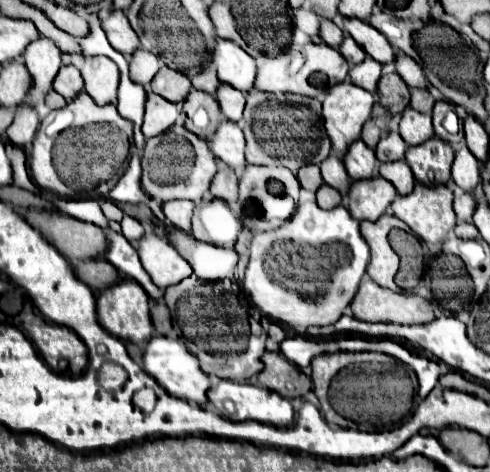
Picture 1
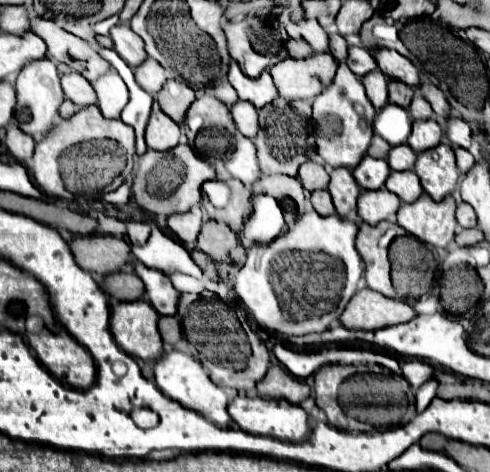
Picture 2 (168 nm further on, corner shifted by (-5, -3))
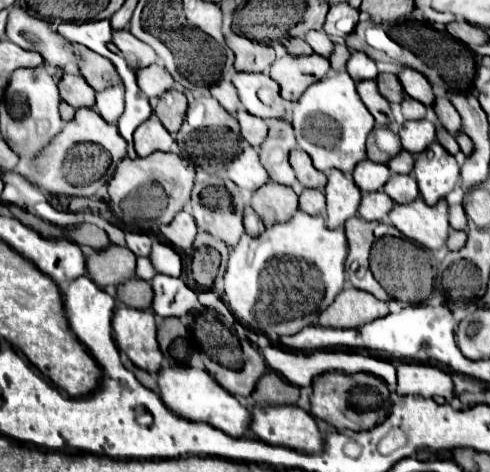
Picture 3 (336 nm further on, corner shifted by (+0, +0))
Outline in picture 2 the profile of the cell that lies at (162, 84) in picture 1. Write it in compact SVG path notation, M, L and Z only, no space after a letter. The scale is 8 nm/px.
M171 79L171 81L167 81L167 83L163 85L163 89L157 93L157 101L159 101L161 109L163 109L173 121L181 123L183 117L185 117L185 113L187 113L187 109L189 109L189 105L195 101L195 91L193 91L189 85Z

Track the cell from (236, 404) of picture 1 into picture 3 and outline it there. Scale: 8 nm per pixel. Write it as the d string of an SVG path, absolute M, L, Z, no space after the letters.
M298 406L254 408L250 430L266 444L296 452L318 454L324 448L316 420Z

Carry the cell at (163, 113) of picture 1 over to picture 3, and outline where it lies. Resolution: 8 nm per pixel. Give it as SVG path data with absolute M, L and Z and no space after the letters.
M156 114L148 122L136 128L134 132L134 150L138 156L148 156L156 150L160 152L170 152L174 144L174 138L168 134L168 130L158 122Z

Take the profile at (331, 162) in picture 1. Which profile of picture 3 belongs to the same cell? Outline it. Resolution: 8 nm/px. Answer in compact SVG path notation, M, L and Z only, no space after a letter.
M340 170L328 172L328 184L326 184L326 206L328 206L328 228L344 226L344 222L358 212L360 204L360 188L354 184L352 178L342 174Z

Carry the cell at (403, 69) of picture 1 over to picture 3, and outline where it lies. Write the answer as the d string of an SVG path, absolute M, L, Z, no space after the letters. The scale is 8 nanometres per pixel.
M438 96L434 102L434 112L440 120L440 124L450 132L450 134L458 134L462 132L462 118L456 112L456 108L450 104L450 100L446 96Z

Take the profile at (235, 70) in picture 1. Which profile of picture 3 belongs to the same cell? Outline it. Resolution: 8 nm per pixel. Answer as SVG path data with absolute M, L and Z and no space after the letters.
M238 72L232 78L232 84L236 86L246 112L250 112L250 114L254 114L258 118L264 118L264 120L268 120L268 118L276 118L276 120L284 118L286 110L284 110L284 104L282 104L284 100L280 96L274 98L272 106L262 104L260 98L258 98L258 90L272 84L270 76L266 76L266 74L240 74Z

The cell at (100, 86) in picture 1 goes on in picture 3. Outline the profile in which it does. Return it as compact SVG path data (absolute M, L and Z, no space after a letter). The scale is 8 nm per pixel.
M110 86L104 92L96 94L96 110L108 124L118 124L118 118L124 112L124 86Z

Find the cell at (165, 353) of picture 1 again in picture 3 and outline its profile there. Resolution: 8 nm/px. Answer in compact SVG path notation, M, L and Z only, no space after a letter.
M164 366L158 374L158 386L162 402L180 418L206 422L222 432L230 434L232 438L248 436L248 428L252 422L252 414L244 408L232 394L228 394L208 372L192 368L192 366Z

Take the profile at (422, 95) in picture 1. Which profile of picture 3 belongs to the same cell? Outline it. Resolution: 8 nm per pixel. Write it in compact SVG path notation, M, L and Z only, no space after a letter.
M406 96L402 100L402 114L406 120L422 120L426 116L426 108L424 108L424 104Z

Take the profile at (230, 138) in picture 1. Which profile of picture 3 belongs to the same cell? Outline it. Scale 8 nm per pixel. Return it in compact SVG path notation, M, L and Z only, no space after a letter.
M242 142L242 154L234 158L228 166L228 176L234 184L238 184L244 190L258 190L260 186L270 182L268 172L258 160L256 148L252 148L248 142Z

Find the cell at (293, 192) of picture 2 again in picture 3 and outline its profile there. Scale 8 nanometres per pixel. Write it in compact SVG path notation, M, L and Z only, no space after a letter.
M270 182L270 184L262 186L260 190L256 190L252 200L254 200L254 206L256 206L258 212L272 210L274 222L286 222L298 210L296 192L288 186L276 184L276 182Z

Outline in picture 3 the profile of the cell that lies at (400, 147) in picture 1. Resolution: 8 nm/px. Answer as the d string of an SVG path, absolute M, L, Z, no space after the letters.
M402 150L398 154L398 158L392 158L392 162L388 162L388 168L394 172L394 174L410 174L412 168L414 168L414 158L410 152Z

